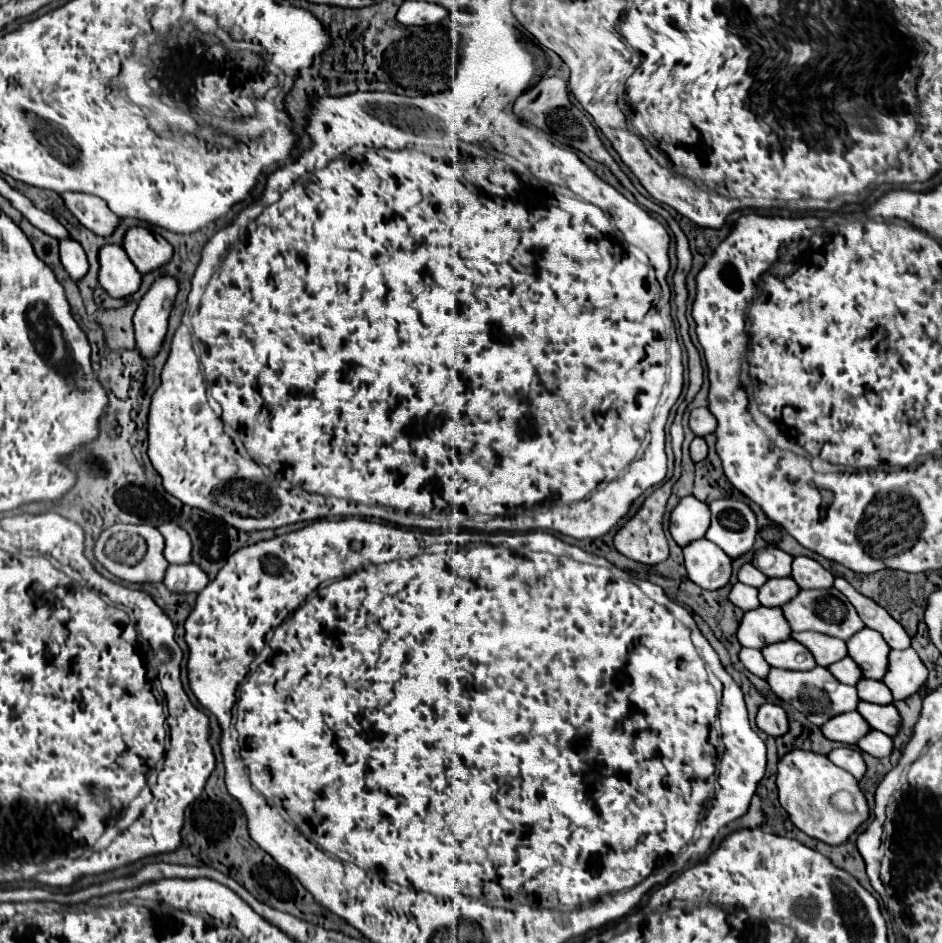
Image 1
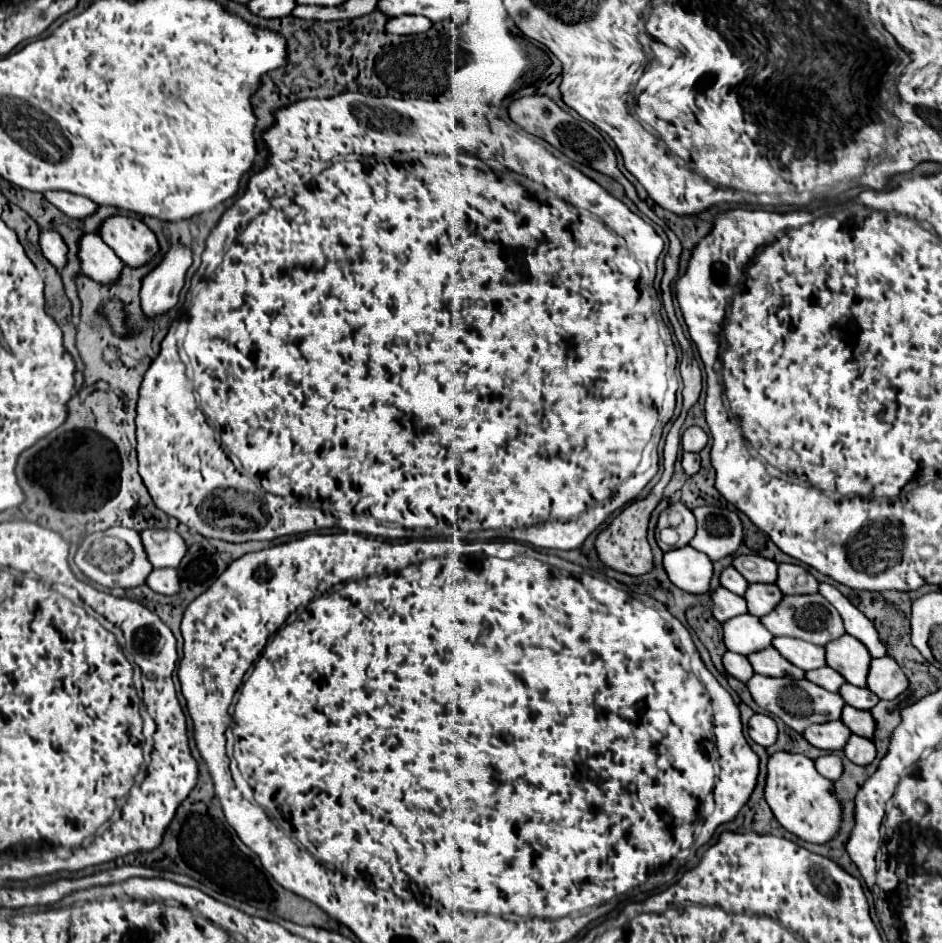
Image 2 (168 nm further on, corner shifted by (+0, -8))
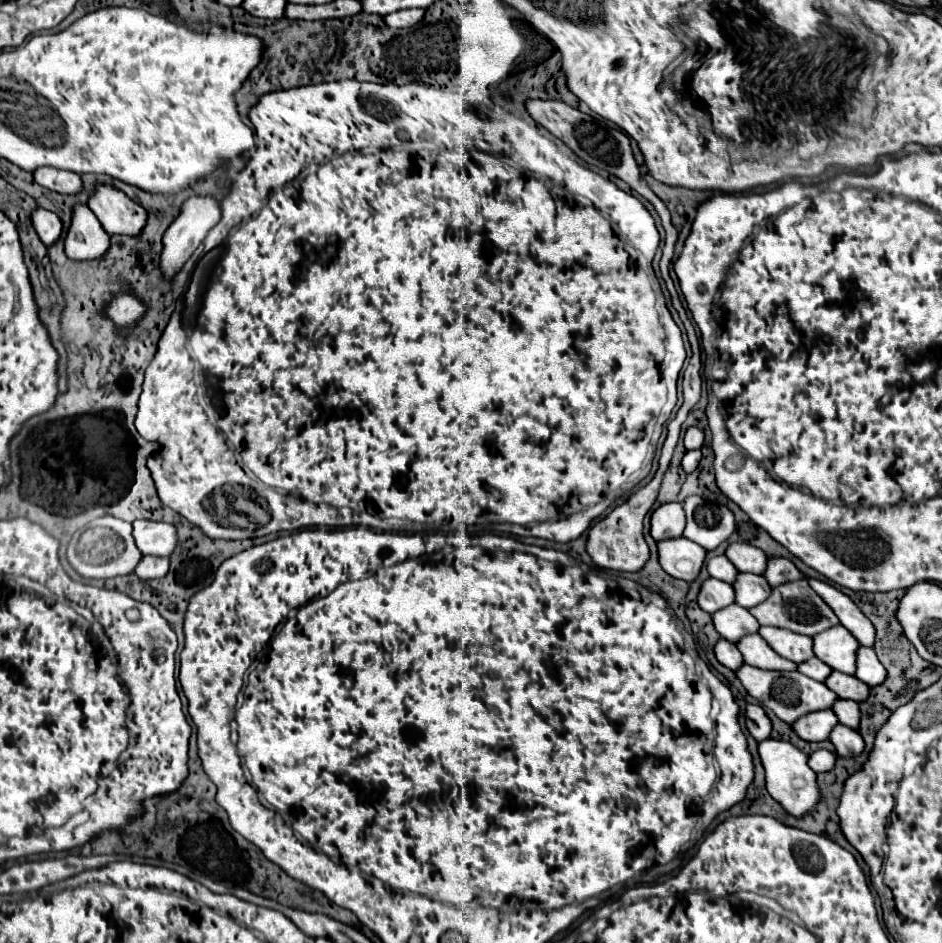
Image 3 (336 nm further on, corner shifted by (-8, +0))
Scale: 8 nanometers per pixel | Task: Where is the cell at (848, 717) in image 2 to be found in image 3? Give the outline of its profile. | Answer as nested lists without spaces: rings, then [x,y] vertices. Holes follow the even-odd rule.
[[[835,700],[831,710],[835,712],[839,724],[849,726],[849,728],[857,728],[857,702],[853,702],[853,700]]]

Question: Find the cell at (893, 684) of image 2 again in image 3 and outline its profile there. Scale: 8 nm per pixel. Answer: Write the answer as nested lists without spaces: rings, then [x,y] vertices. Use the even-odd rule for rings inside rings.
[[[863,646],[857,648],[855,660],[857,660],[855,678],[859,678],[869,686],[879,686],[885,680],[885,668],[881,668],[881,662],[877,660],[873,648],[863,648]]]

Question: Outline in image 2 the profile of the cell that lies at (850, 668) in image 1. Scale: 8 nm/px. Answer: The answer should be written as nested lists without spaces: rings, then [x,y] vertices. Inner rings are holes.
[[[829,666],[817,668],[817,670],[809,670],[805,674],[805,678],[813,680],[817,686],[821,686],[821,688],[825,688],[829,692],[839,692],[839,688],[845,684],[845,678],[837,670],[829,668]]]

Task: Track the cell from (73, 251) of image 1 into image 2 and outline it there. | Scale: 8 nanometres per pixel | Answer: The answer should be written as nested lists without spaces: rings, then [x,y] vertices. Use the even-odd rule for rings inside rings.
[[[49,230],[49,232],[41,232],[39,236],[39,244],[41,244],[41,250],[43,250],[43,256],[59,270],[63,270],[67,266],[67,244],[63,242],[63,238],[55,232],[55,230]]]

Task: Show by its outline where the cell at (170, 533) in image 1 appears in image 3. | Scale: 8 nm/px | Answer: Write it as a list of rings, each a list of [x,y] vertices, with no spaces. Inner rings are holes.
[[[135,520],[133,540],[141,554],[153,554],[165,558],[169,556],[169,552],[173,552],[173,546],[177,546],[175,526],[153,520]]]

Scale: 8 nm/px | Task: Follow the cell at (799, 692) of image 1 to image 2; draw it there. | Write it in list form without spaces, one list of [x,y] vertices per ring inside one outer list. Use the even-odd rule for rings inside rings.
[[[755,674],[749,682],[749,692],[753,700],[767,712],[779,716],[789,728],[797,732],[805,732],[811,724],[823,724],[831,720],[841,718],[841,710],[845,706],[845,700],[833,692],[827,692],[825,688],[809,682],[807,678],[795,680],[795,678],[771,678],[771,676],[759,676]]]

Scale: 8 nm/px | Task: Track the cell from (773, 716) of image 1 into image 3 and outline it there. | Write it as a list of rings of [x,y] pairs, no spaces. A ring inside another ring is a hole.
[[[747,704],[747,708],[745,708],[745,726],[757,742],[769,738],[769,734],[771,734],[771,720],[767,718],[765,710],[757,704]]]

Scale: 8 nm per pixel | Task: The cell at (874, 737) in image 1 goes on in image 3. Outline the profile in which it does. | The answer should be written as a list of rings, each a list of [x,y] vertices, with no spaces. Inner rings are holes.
[[[837,724],[831,734],[829,734],[829,742],[835,746],[835,754],[839,756],[857,756],[863,752],[863,738],[857,736],[857,730],[845,728],[841,724]]]

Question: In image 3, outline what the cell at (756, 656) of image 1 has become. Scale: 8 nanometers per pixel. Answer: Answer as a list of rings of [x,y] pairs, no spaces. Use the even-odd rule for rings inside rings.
[[[721,638],[721,640],[715,644],[713,652],[715,652],[715,658],[717,658],[723,666],[727,666],[729,670],[737,670],[737,668],[743,664],[741,654],[737,652],[737,646],[735,646],[733,642],[729,642],[729,640],[723,640],[723,638]]]

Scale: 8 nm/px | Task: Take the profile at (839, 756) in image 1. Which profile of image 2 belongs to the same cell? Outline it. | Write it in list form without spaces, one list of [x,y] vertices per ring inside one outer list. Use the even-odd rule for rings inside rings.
[[[835,754],[821,756],[815,760],[815,764],[817,764],[817,772],[821,772],[831,782],[837,782],[843,776],[843,760]]]

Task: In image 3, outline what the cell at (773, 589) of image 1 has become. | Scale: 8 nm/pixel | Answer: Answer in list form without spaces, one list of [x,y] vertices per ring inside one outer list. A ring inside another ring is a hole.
[[[739,572],[731,586],[735,590],[735,604],[739,604],[743,608],[761,604],[761,600],[765,600],[771,592],[771,586],[765,584],[763,576],[757,576],[757,574]]]

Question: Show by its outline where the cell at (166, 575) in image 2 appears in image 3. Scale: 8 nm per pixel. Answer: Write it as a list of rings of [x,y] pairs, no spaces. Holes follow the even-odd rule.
[[[141,556],[139,564],[135,566],[135,574],[143,580],[163,578],[167,570],[169,570],[169,560],[161,556]]]

